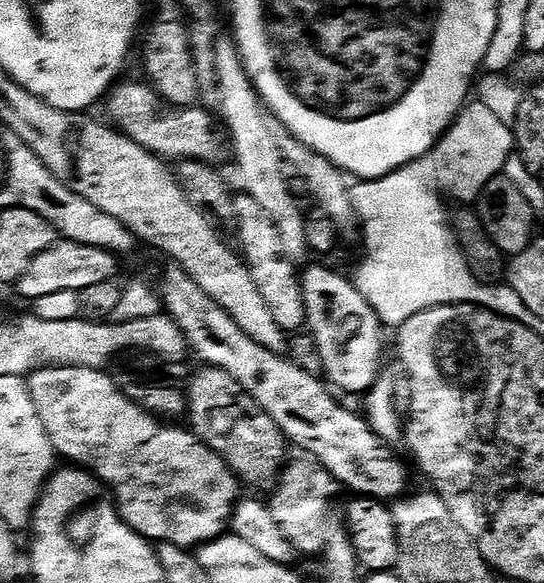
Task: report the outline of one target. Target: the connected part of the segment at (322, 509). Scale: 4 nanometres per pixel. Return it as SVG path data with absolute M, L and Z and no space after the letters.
M302 458L284 463L277 483L274 485L275 497L269 500L269 507L281 534L289 538L296 553L318 557L327 541L327 530L331 516L331 499L335 496L337 485L333 474L324 464L314 458Z

